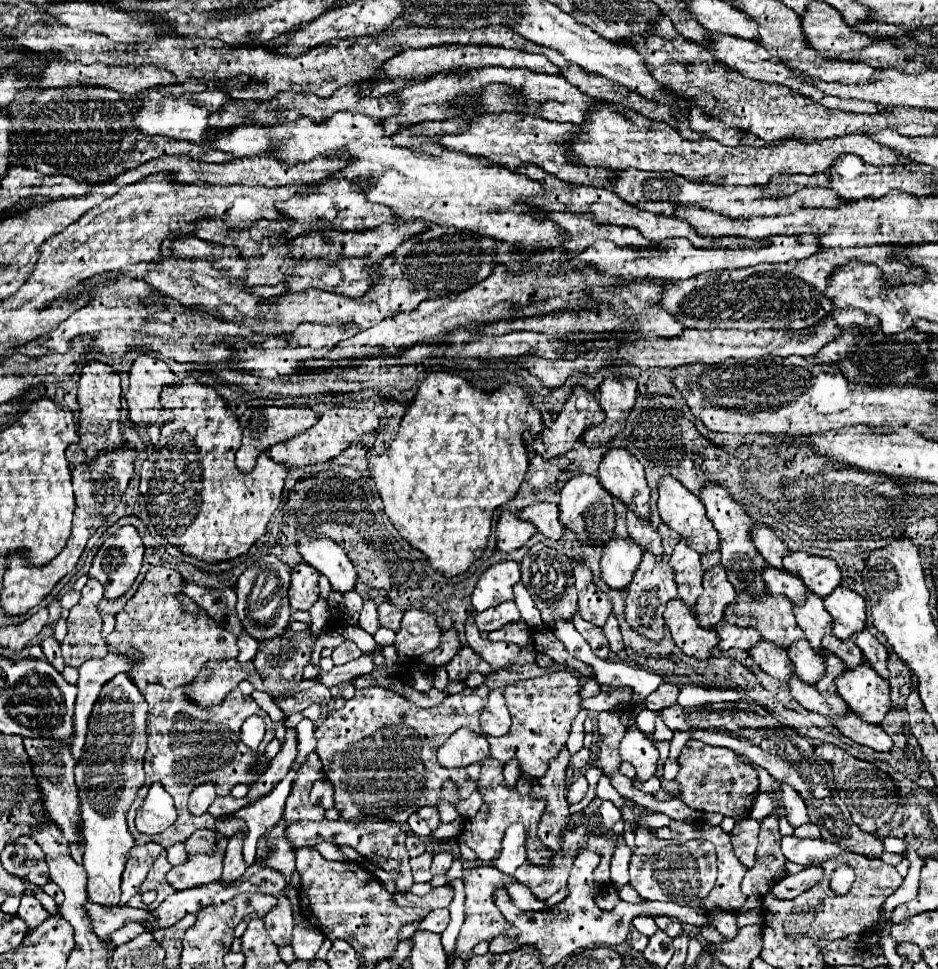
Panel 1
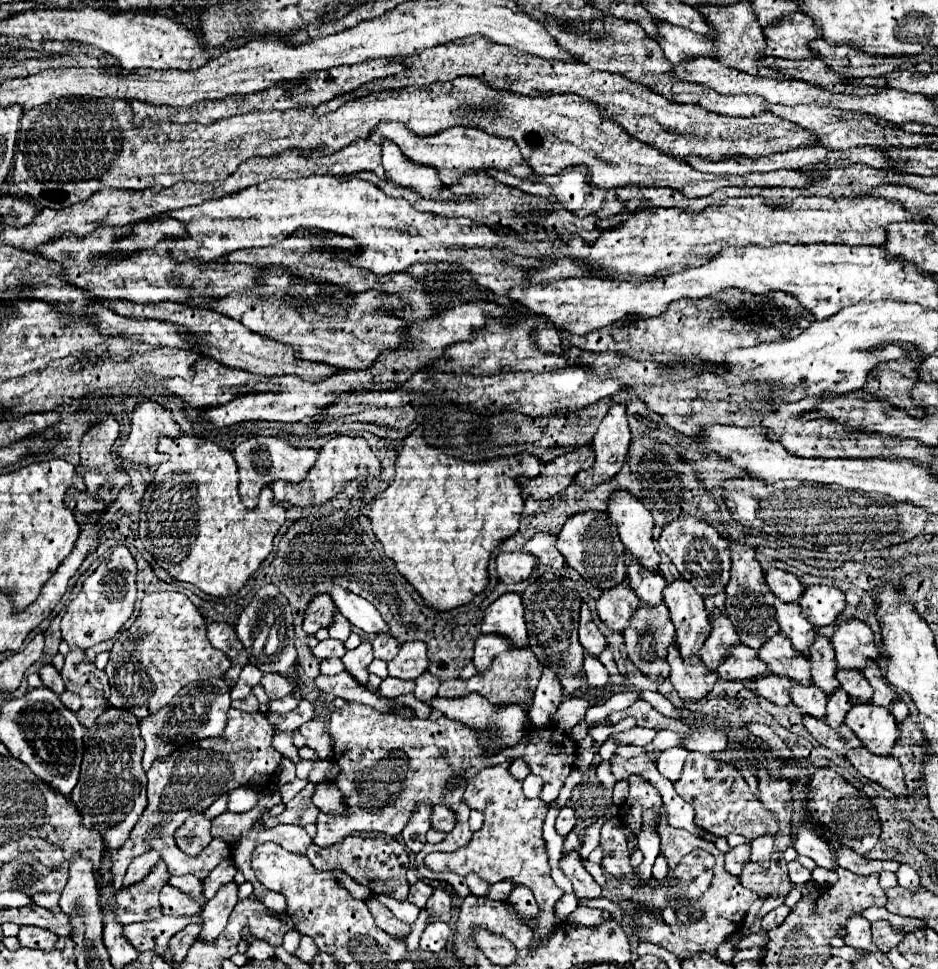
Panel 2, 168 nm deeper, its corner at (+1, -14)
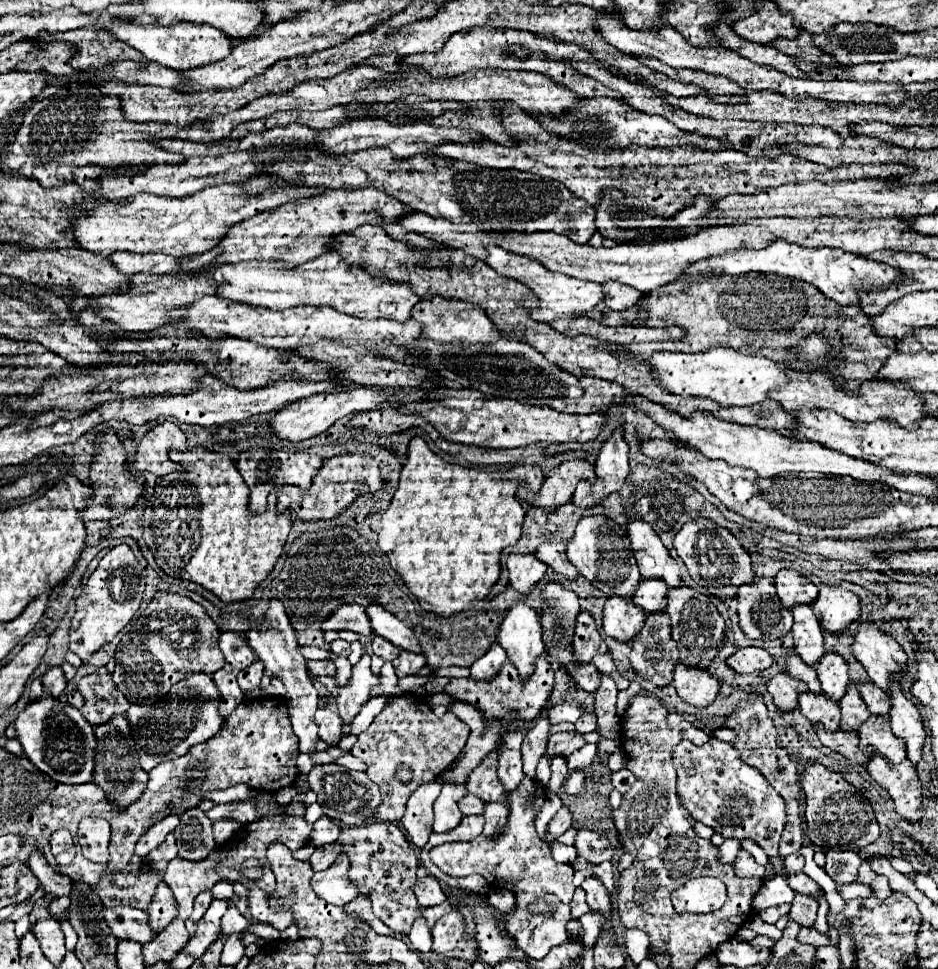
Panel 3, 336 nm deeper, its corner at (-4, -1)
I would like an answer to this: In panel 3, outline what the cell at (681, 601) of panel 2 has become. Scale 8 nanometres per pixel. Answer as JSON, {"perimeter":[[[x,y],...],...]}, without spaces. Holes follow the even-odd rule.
{"perimeter":[[[678,587],[676,591],[670,589],[668,593],[666,613],[670,615],[672,639],[676,641],[676,647],[680,651],[680,661],[688,667],[708,669],[724,643],[724,619],[716,611],[716,605],[706,595],[690,587]]]}

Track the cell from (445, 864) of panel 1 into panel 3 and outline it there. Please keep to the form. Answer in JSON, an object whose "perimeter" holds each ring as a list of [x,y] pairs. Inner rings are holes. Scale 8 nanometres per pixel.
{"perimeter":[[[444,901],[442,905],[436,905],[436,907],[428,907],[428,909],[424,909],[424,919],[426,919],[426,923],[428,923],[428,927],[432,929],[434,927],[434,923],[442,917],[442,915],[446,915],[446,913],[450,913],[452,911],[452,903],[448,903],[448,901]]]}

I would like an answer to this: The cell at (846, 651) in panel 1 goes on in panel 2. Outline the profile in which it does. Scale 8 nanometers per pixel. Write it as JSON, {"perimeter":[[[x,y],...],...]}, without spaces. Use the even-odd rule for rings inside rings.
{"perimeter":[[[837,670],[837,680],[841,688],[853,696],[853,700],[871,700],[871,686],[861,670]]]}

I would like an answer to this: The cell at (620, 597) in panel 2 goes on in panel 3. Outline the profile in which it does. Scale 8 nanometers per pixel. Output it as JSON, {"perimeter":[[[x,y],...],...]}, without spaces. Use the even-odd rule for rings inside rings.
{"perimeter":[[[606,599],[602,627],[608,637],[622,643],[632,643],[640,633],[644,619],[644,611],[636,611],[636,605],[630,599]]]}

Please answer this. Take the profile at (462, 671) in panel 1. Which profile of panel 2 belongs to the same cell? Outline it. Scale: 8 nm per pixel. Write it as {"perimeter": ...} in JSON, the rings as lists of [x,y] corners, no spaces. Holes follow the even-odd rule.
{"perimeter":[[[509,650],[496,656],[485,672],[475,674],[469,680],[455,678],[449,682],[441,682],[439,696],[441,698],[461,698],[465,694],[479,692],[491,704],[507,704],[507,702],[515,702],[515,700],[531,702],[539,676],[541,676],[541,664],[531,650]]]}

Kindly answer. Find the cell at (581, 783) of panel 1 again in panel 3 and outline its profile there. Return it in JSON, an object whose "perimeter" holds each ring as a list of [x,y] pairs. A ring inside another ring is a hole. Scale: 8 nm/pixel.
{"perimeter":[[[562,807],[556,815],[554,815],[554,819],[548,823],[548,829],[546,829],[546,839],[544,841],[554,841],[554,839],[558,839],[566,829],[570,829],[570,825],[572,825],[572,815],[570,815],[570,811],[566,809],[566,807]]]}

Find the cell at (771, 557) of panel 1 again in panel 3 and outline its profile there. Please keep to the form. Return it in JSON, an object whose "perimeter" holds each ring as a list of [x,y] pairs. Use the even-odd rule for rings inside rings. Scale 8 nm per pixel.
{"perimeter":[[[782,569],[774,581],[780,605],[786,609],[792,609],[796,605],[812,605],[818,599],[818,587],[812,585],[808,577],[792,569]]]}

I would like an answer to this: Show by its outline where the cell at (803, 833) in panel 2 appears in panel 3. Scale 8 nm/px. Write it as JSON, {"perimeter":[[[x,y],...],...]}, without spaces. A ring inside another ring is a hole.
{"perimeter":[[[826,851],[826,867],[824,871],[838,883],[856,883],[858,867],[862,859],[854,851]]]}

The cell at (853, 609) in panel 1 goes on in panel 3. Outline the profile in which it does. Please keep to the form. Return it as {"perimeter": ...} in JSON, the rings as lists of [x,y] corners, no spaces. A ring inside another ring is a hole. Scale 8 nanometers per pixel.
{"perimeter":[[[860,623],[852,645],[854,657],[864,665],[870,681],[884,691],[890,691],[894,675],[906,671],[906,653],[894,637],[882,633],[874,623]]]}

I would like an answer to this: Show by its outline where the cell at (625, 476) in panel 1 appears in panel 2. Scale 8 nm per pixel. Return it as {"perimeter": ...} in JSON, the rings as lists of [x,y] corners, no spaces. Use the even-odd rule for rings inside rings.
{"perimeter":[[[615,490],[607,502],[607,514],[615,522],[625,548],[645,568],[657,570],[659,554],[653,546],[653,518],[641,500],[627,490]]]}

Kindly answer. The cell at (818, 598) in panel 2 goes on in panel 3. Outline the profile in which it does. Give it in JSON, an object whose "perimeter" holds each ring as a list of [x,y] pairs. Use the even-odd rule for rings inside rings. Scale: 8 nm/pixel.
{"perimeter":[[[824,585],[812,609],[824,631],[832,635],[842,635],[850,627],[850,623],[858,621],[860,599],[852,591],[846,591],[842,587]]]}

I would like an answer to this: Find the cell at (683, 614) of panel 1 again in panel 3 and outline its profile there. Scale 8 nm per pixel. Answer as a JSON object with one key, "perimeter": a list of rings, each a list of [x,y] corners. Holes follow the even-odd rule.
{"perimeter":[[[682,663],[676,665],[672,685],[678,697],[694,707],[708,707],[710,703],[714,703],[720,689],[720,681],[712,677],[708,671],[684,667]]]}

